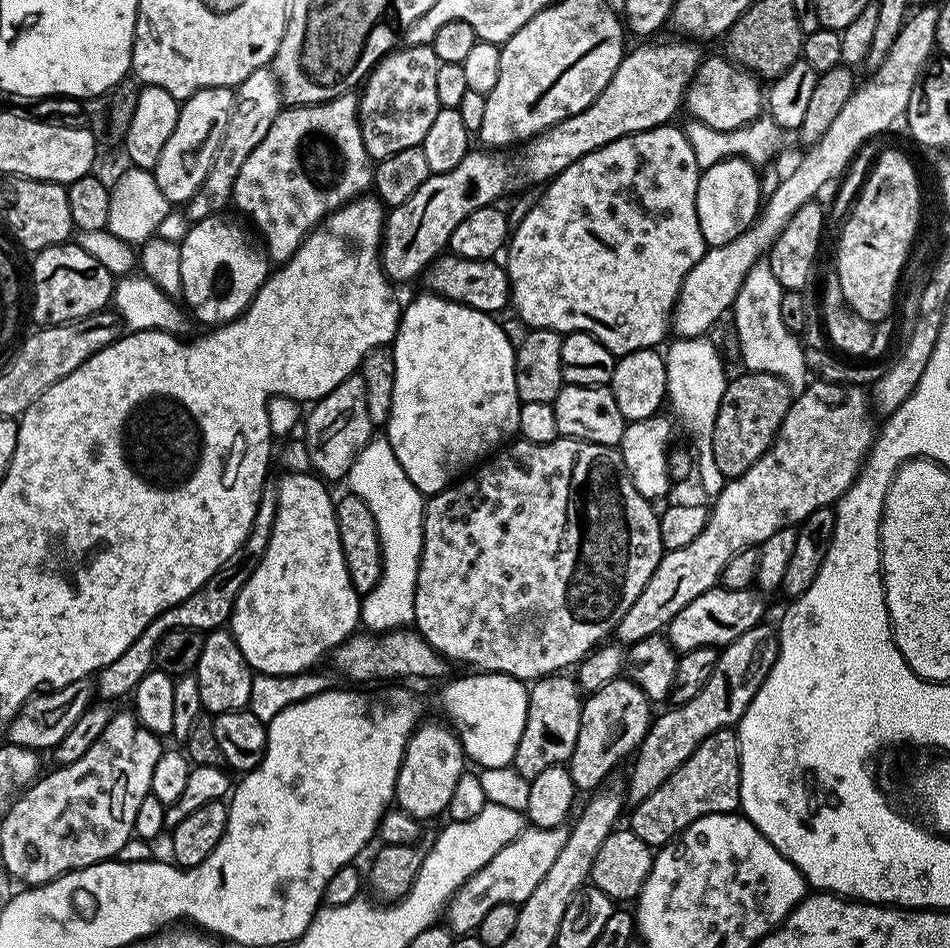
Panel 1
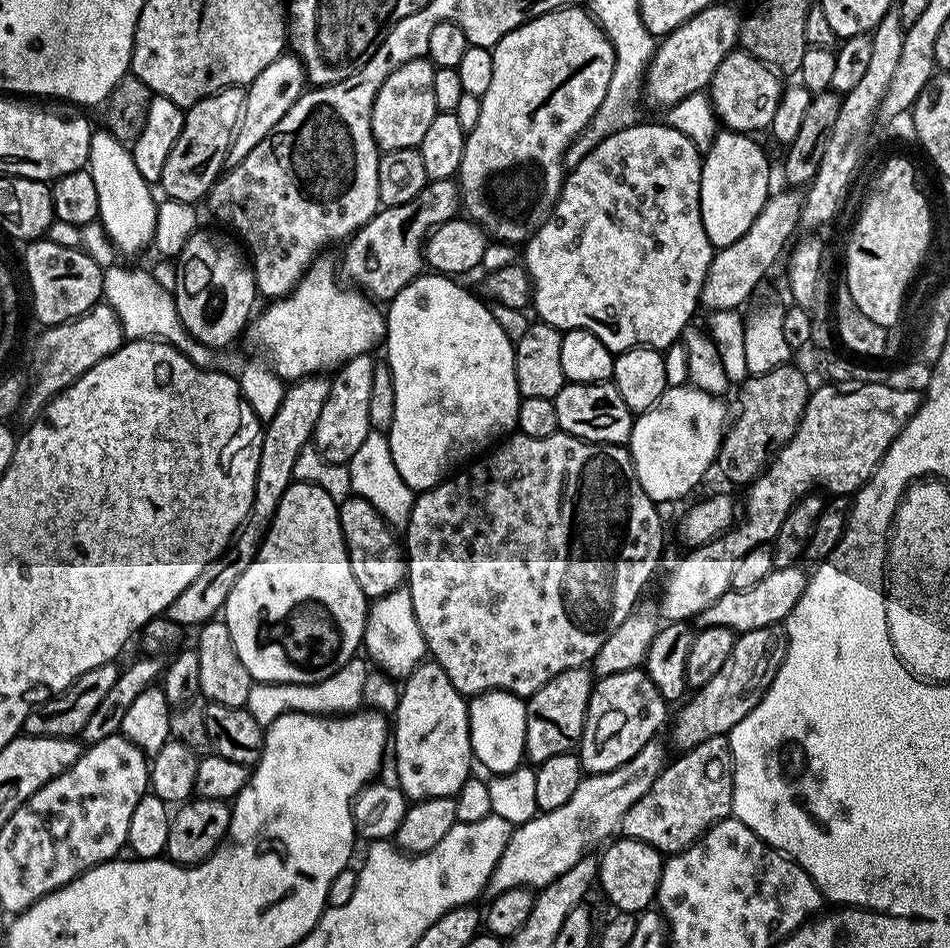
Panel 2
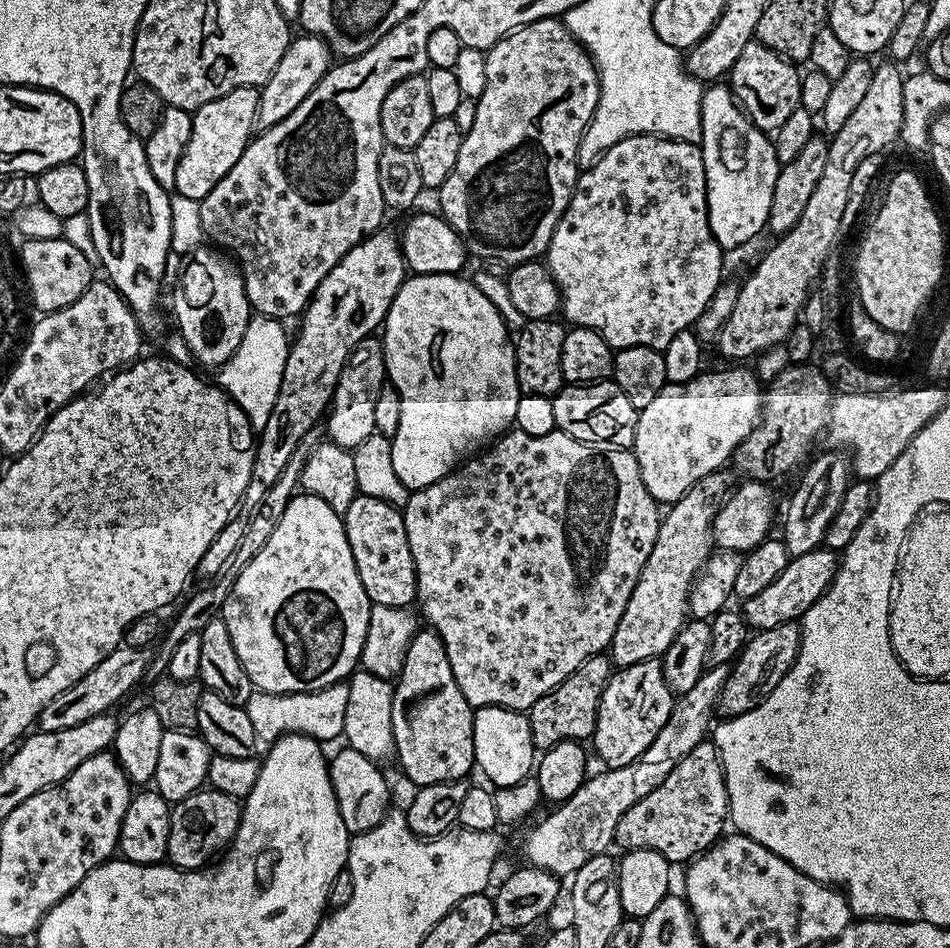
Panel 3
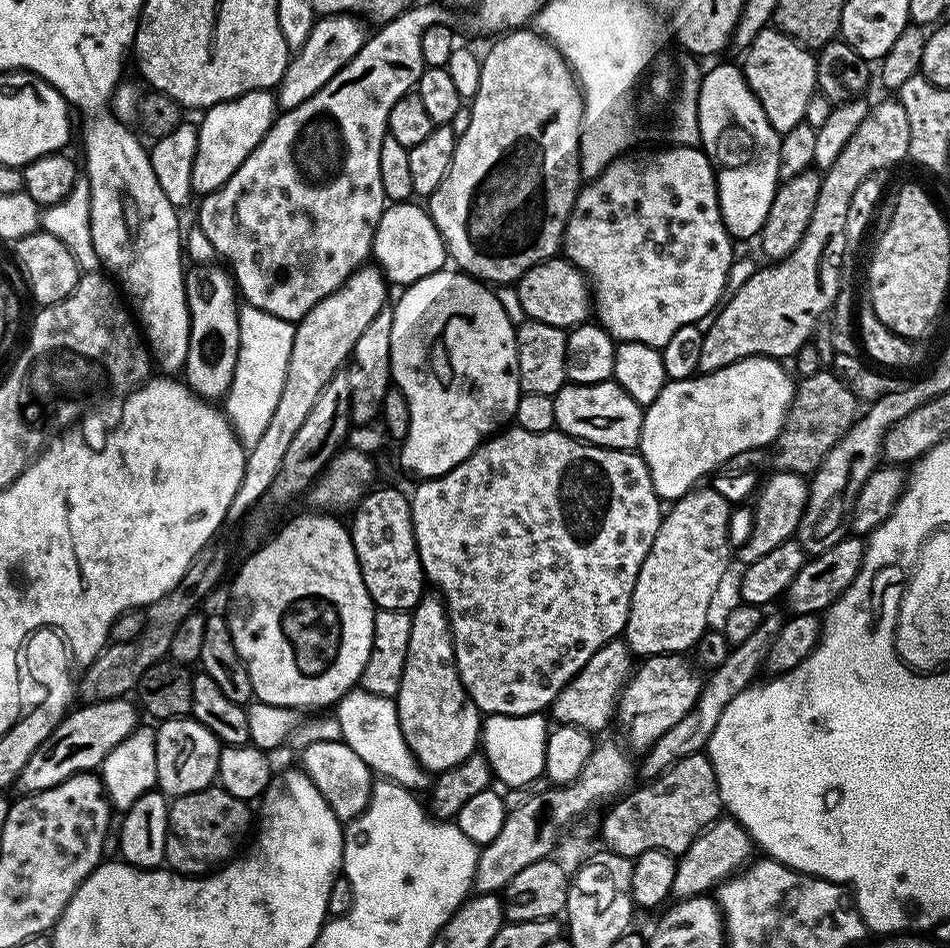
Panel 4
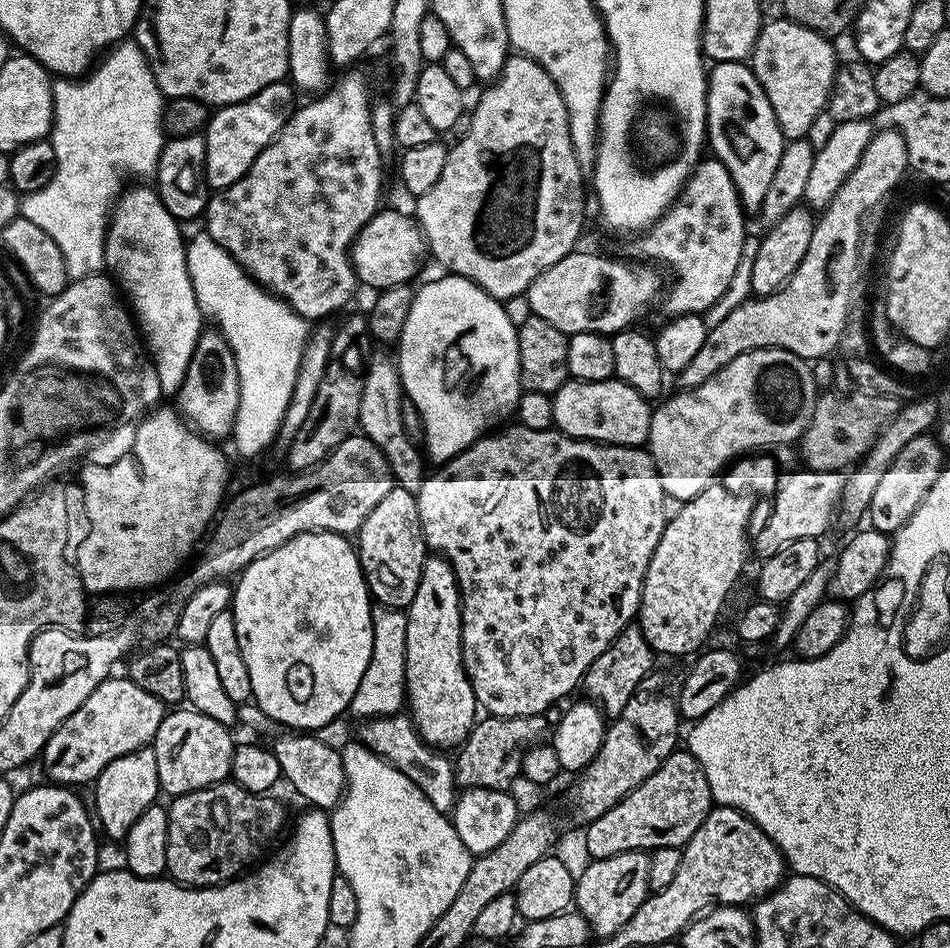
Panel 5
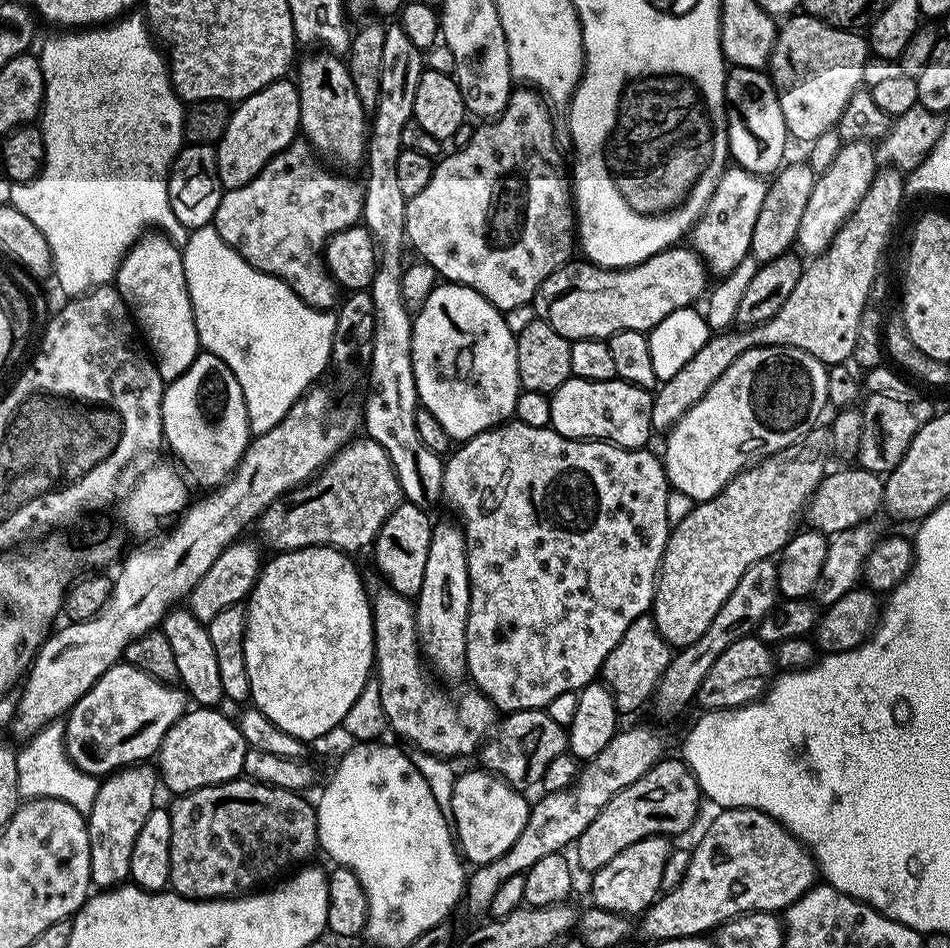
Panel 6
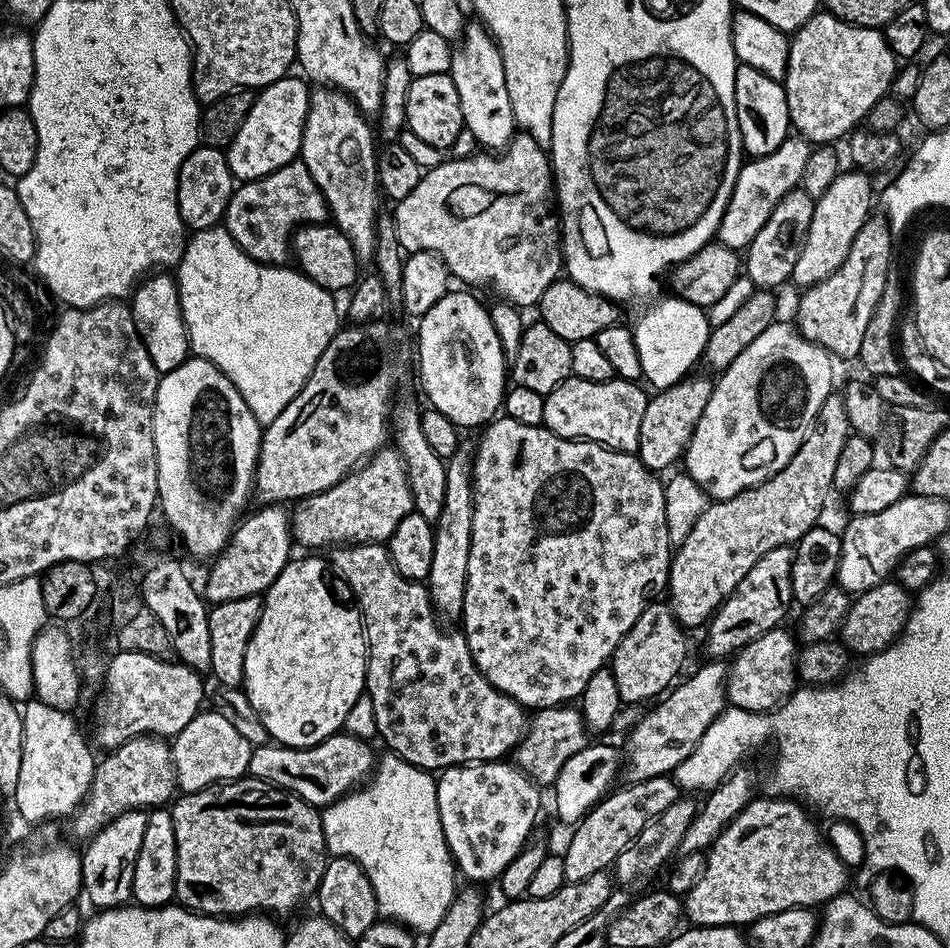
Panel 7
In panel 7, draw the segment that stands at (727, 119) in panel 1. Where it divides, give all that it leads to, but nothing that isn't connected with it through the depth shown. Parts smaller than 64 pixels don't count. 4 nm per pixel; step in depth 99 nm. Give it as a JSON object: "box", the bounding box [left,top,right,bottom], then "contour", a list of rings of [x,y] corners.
{"box":[782,10,898,146],"contour":[[[817,10],[810,19],[801,26],[798,31],[791,33],[788,42],[788,61],[786,62],[786,74],[782,81],[784,85],[784,93],[786,94],[786,106],[788,107],[788,118],[791,127],[795,129],[799,135],[805,140],[816,146],[828,146],[832,140],[843,141],[867,117],[869,110],[874,107],[880,100],[885,99],[889,95],[892,79],[898,71],[898,57],[890,50],[890,46],[886,42],[883,31],[879,28],[863,28],[857,24],[848,24],[845,20],[840,20],[833,12],[827,10]]]}

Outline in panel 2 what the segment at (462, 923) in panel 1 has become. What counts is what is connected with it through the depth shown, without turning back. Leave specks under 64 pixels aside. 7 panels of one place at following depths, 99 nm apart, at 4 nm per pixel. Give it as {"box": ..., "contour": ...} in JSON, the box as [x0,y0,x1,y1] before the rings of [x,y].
{"box":[487,738,665,894],"contour":[[[654,738],[642,750],[638,750],[638,754],[634,754],[634,758],[630,758],[630,762],[609,772],[585,775],[581,779],[578,790],[574,790],[574,794],[570,794],[568,801],[562,806],[558,806],[558,810],[540,812],[530,822],[513,827],[510,842],[506,846],[502,858],[496,863],[496,869],[492,872],[491,878],[488,879],[487,891],[495,894],[515,888],[539,890],[545,888],[550,882],[554,882],[562,874],[566,874],[566,870],[570,870],[570,866],[574,866],[574,862],[578,862],[593,850],[599,849],[613,835],[611,832],[615,833],[619,829],[620,820],[626,814],[626,810],[630,810],[630,806],[634,806],[634,802],[638,802],[638,798],[642,798],[642,794],[646,794],[646,790],[650,790],[650,786],[654,786],[654,782],[660,777],[665,767],[664,748],[659,744],[659,739]]]}

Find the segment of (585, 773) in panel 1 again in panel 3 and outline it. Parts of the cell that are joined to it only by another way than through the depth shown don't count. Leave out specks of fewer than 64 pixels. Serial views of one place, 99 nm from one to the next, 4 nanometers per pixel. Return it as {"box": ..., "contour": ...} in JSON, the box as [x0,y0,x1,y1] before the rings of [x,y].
{"box":[591,659,674,768],"contour":[[[659,659],[643,660],[634,666],[616,668],[606,690],[600,695],[596,729],[591,747],[596,747],[601,765],[621,768],[634,762],[654,742],[658,730],[666,726],[672,713],[674,693],[668,689]]]}

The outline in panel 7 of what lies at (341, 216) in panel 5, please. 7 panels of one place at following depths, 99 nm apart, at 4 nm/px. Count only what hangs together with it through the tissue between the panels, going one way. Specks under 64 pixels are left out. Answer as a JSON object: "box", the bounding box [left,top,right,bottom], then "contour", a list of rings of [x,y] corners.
{"box":[222,158,329,266],"contour":[[[297,158],[262,178],[243,181],[232,193],[222,226],[243,252],[259,264],[284,266],[290,260],[296,229],[325,223],[329,216],[324,195],[310,178],[303,160]]]}

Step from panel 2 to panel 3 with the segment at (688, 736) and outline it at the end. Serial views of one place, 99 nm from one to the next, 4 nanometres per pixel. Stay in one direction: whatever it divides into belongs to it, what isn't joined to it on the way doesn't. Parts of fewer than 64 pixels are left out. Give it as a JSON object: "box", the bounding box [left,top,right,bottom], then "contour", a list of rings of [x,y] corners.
{"box":[719,620,800,718],"contour":[[[791,620],[773,628],[757,631],[744,645],[734,661],[734,667],[729,671],[724,689],[720,691],[719,715],[731,718],[754,710],[754,706],[764,701],[772,693],[774,686],[782,682],[799,653],[800,625],[797,621]]]}

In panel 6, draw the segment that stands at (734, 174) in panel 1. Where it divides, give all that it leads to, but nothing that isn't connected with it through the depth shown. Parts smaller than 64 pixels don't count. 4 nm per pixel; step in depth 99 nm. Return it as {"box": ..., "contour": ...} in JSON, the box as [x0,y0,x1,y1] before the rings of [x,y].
{"box":[724,67,790,177],"contour":[[[733,67],[724,78],[724,102],[728,105],[729,157],[747,172],[771,177],[785,163],[784,147],[790,144],[790,137],[769,73],[758,68]]]}

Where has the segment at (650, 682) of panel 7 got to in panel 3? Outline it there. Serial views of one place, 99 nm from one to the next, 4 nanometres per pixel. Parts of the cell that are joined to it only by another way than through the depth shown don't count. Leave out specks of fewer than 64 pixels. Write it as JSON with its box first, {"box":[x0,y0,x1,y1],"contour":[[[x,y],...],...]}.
{"box":[528,655,614,750],"contour":[[[607,655],[591,656],[574,670],[557,688],[550,690],[534,706],[528,709],[528,725],[532,735],[532,746],[536,750],[547,750],[558,746],[558,742],[574,740],[591,741],[596,729],[600,695],[606,690],[614,671],[614,665]]]}

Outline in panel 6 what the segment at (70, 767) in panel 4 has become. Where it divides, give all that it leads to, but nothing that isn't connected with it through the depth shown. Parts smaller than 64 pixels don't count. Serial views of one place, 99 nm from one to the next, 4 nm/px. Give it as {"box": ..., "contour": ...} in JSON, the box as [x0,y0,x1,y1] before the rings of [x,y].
{"box":[64,664,186,778],"contour":[[[115,664],[68,713],[64,722],[66,752],[85,773],[97,778],[111,775],[125,766],[151,761],[170,726],[185,711],[186,696],[179,687],[158,682],[138,666]]]}

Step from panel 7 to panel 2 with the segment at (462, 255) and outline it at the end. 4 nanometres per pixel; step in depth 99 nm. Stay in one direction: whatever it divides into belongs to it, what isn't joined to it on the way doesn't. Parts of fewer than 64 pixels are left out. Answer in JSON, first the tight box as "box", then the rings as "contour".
{"box":[458,6,616,245],"contour":[[[575,6],[567,8],[555,8],[541,16],[535,16],[522,26],[510,30],[492,47],[494,58],[494,74],[486,94],[480,97],[480,109],[478,110],[478,122],[474,130],[466,133],[464,138],[464,153],[458,173],[458,187],[462,201],[463,211],[467,219],[473,220],[479,228],[483,228],[493,241],[501,240],[504,244],[523,245],[537,230],[542,227],[551,216],[553,208],[556,207],[556,200],[560,196],[560,187],[564,185],[566,169],[564,167],[564,154],[571,146],[573,140],[583,133],[584,127],[594,118],[598,106],[602,106],[602,98],[606,98],[606,90],[610,86],[610,78],[614,74],[614,62],[616,55],[612,53],[612,44],[604,37],[604,32],[599,24],[592,19],[591,11]]]}

